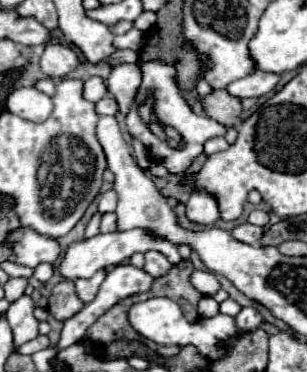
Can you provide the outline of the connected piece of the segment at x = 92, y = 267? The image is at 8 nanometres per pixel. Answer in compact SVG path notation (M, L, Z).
M125 230L125 232L111 232L111 234L97 234L93 238L87 238L83 242L75 242L69 246L65 260L61 262L59 270L65 278L69 280L77 280L77 278L91 278L95 272L99 270L107 270L113 266L123 264L127 258L131 258L135 252L149 252L149 250L157 250L161 254L165 254L165 258L169 258L171 264L179 264L181 256L177 252L177 248L171 242L165 242L165 238L149 238L149 234L145 234L145 230Z

